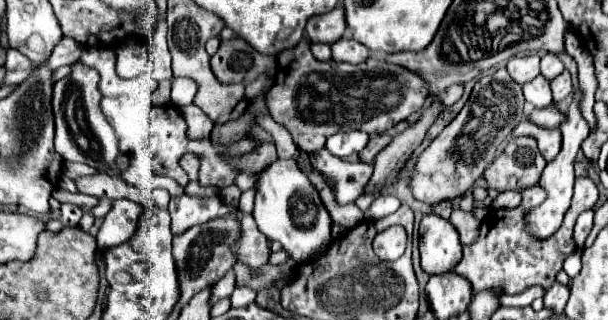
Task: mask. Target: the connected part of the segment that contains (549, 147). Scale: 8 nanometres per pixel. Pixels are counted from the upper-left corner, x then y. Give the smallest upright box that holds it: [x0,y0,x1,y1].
[512,121,562,161]

